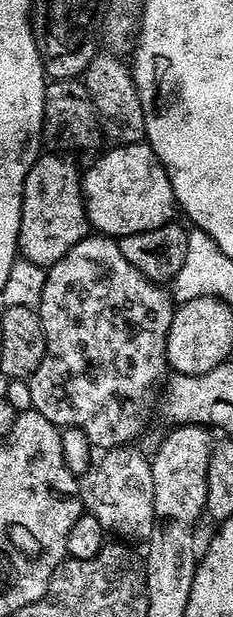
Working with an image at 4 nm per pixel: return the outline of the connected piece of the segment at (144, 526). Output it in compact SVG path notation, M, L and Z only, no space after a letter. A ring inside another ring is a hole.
M122 446L119 449L111 449L107 450L101 457L102 459L102 465L98 471L100 475L100 485L98 487L98 497L96 499L96 503L94 506L92 506L92 511L95 515L100 520L101 525L106 528L107 532L110 532L111 534L118 534L122 535L124 539L130 539L126 537L146 537L150 534L150 536L155 532L156 529L156 524L157 524L157 517L155 515L155 483L152 478L152 471L150 467L150 461L149 458L146 456L146 458L133 450L131 446Z

